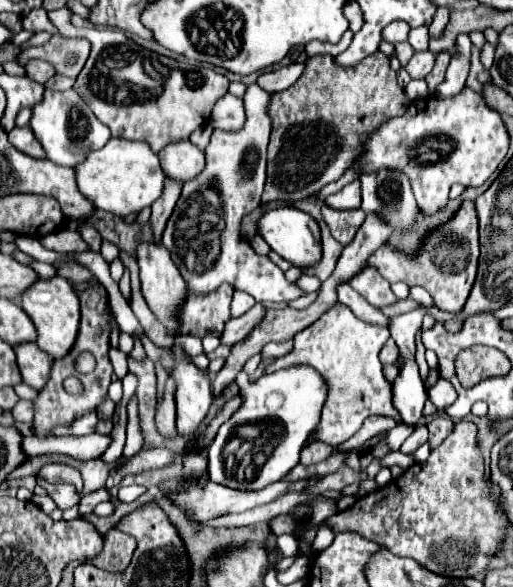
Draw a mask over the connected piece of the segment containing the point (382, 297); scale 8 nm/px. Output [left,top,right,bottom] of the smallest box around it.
[349,266,397,308]

